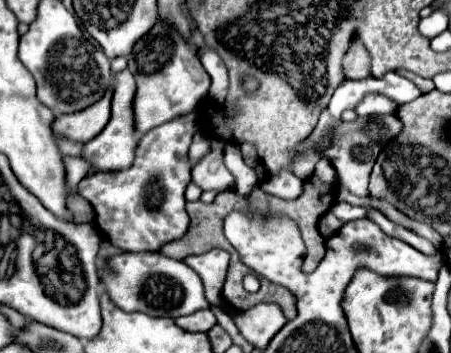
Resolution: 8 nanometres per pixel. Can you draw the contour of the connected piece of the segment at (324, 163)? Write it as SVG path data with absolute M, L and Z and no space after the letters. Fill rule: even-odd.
M321 160L321 162L317 162L317 166L315 166L315 172L313 174L317 174L323 182L337 182L337 174L335 174L335 168L331 166L331 162L329 160Z

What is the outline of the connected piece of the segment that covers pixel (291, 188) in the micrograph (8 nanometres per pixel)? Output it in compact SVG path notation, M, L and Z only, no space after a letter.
M281 170L279 174L261 182L261 188L283 200L295 200L303 190L303 180L293 176L291 170Z

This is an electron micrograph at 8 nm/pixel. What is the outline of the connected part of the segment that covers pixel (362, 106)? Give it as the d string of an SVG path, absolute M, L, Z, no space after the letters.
M365 94L365 98L355 106L357 116L369 116L369 114L393 114L397 112L397 104L389 98L383 98L381 94Z

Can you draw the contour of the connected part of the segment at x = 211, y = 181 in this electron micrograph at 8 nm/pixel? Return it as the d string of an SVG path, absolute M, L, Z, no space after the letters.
M219 140L211 142L211 148L195 166L193 166L193 182L203 190L231 190L235 188L235 180L231 172L223 164L223 148L226 143Z

